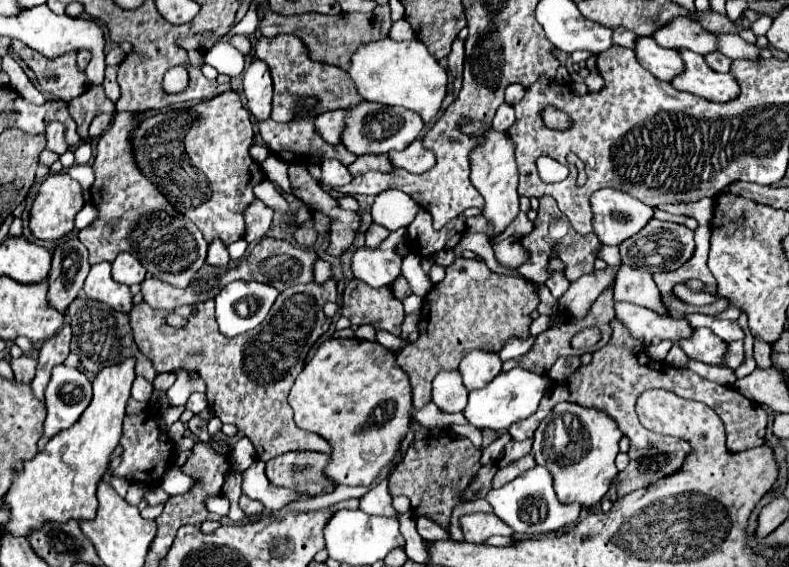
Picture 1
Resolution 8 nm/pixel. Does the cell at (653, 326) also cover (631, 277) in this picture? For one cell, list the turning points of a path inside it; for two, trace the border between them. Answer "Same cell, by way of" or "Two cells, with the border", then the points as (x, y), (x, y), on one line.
Two cells, with the border (615, 301), (630, 302), (631, 304), (642, 306), (644, 309), (649, 309), (653, 312), (656, 312), (658, 315), (660, 315), (660, 317), (668, 316)

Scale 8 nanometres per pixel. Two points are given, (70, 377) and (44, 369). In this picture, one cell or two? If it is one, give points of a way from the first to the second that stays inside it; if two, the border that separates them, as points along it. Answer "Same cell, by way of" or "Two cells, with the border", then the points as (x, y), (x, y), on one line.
Two cells, with the border (44, 401), (44, 391), (49, 383), (53, 368), (63, 364)

